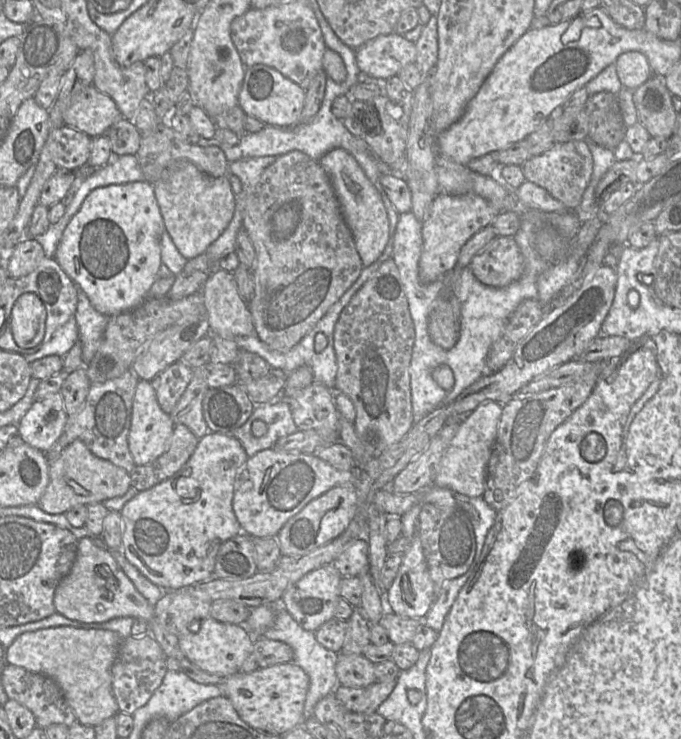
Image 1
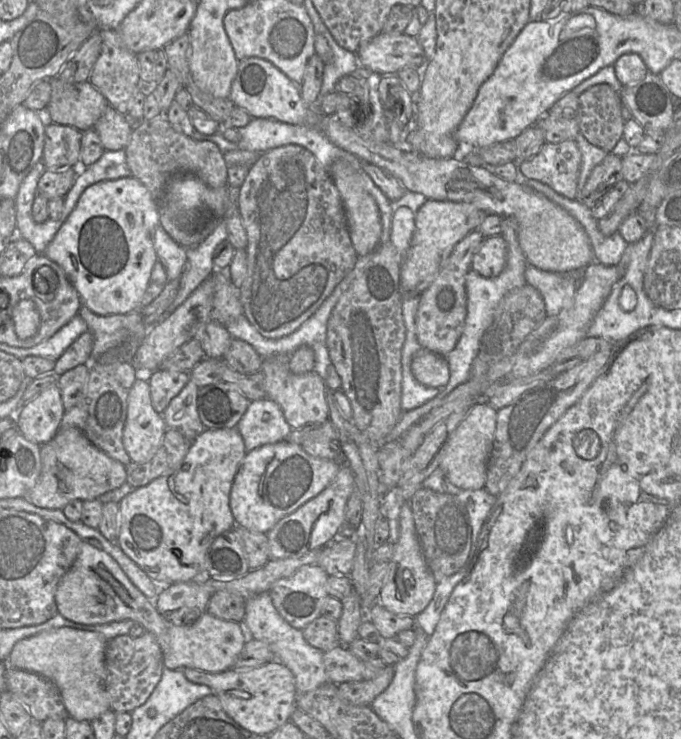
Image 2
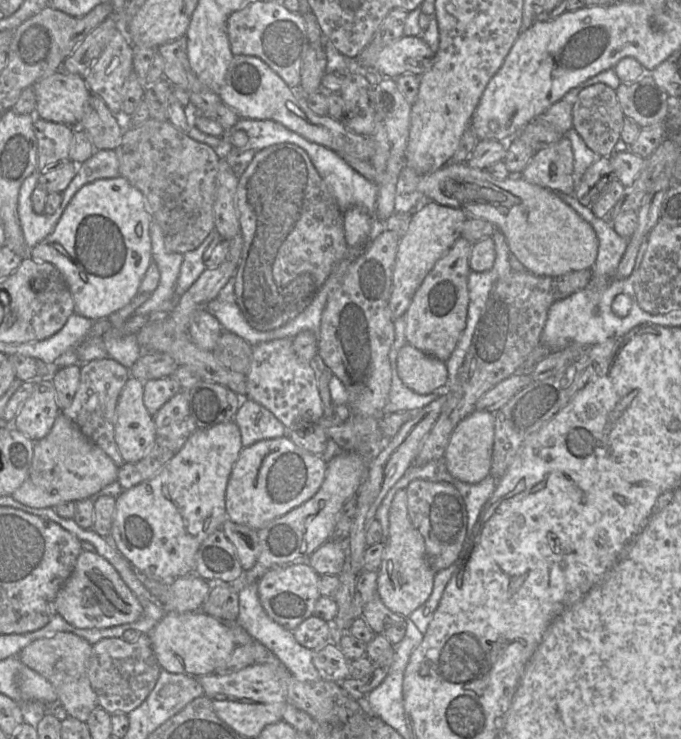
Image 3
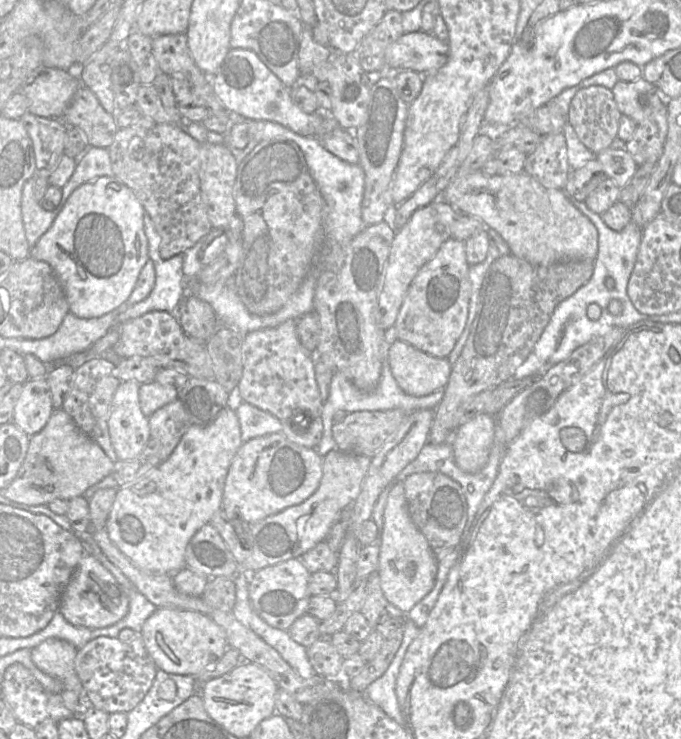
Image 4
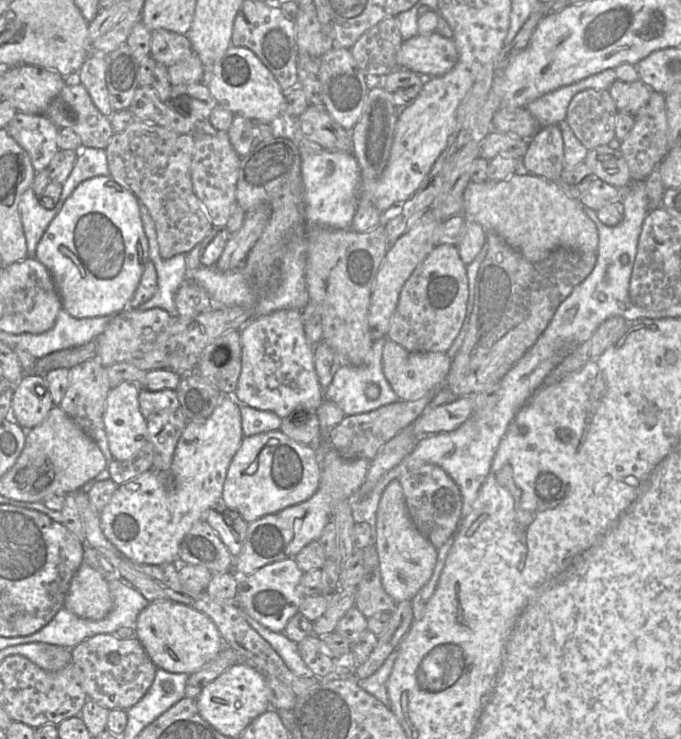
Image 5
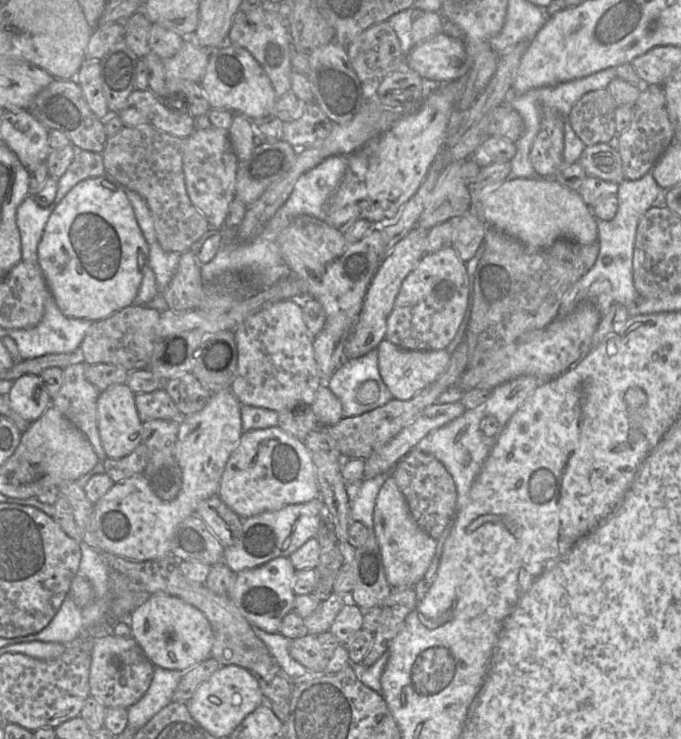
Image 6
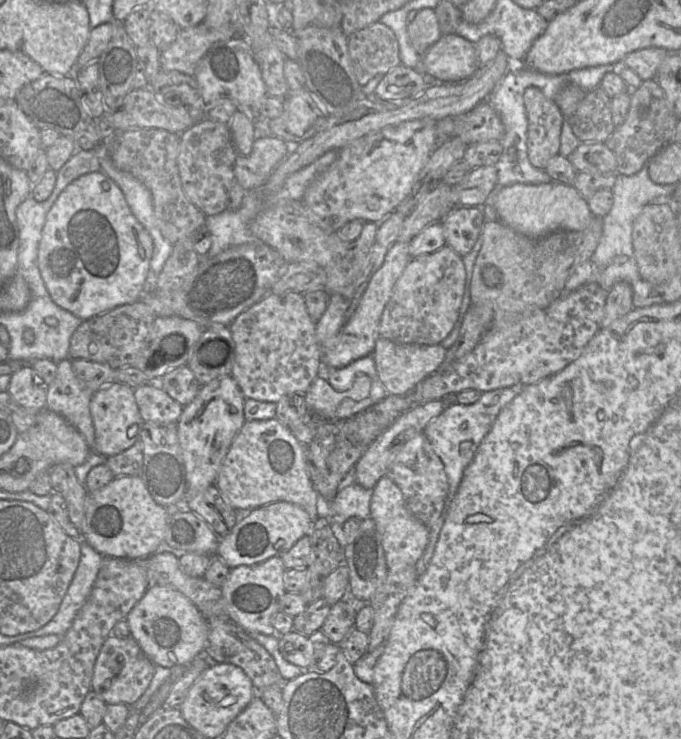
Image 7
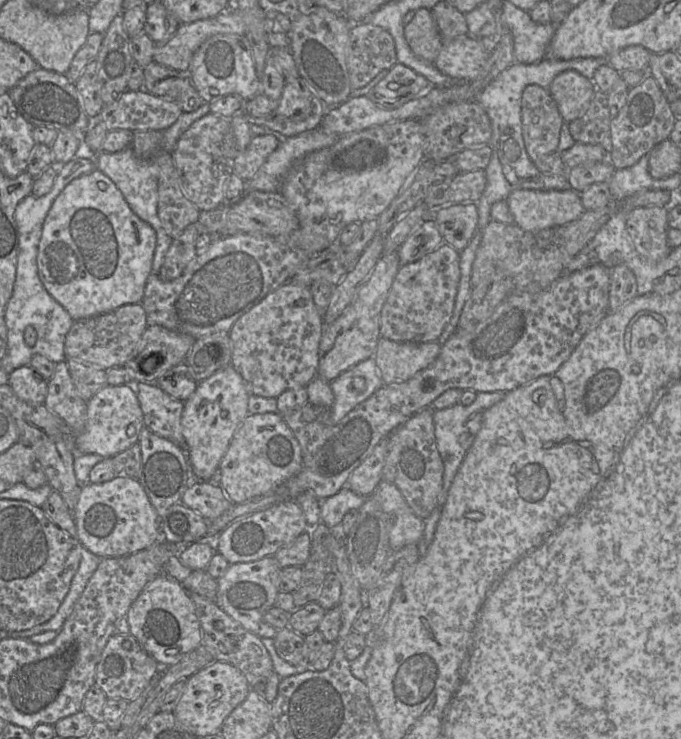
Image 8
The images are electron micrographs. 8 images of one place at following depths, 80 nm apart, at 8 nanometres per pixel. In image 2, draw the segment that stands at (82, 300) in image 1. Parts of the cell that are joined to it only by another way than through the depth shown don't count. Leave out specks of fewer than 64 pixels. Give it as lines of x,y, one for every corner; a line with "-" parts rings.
82,304
78,314
85,320
88,331
93,335
92,358
101,356
126,337
142,341
150,328
143,322
141,310
100,316

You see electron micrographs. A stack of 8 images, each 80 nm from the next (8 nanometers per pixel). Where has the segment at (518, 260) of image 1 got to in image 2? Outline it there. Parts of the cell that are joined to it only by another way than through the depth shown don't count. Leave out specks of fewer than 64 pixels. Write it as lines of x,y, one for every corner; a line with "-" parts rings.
501,236
485,238
472,257
470,269
484,278
498,276
506,265
507,243

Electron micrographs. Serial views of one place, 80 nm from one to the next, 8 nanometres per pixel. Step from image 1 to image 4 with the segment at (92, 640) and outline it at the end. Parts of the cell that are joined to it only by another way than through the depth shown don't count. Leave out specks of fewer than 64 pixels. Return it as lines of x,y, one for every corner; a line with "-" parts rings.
50,638
31,649
31,659
42,672
60,679
64,690
73,691
80,697
82,713
88,703
75,668
77,652
78,649
68,641

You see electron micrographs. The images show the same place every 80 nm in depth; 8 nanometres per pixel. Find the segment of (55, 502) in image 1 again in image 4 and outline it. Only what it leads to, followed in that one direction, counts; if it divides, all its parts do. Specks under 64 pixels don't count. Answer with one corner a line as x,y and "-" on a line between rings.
62,408
54,409
45,427
30,436
26,457
13,481
1,491
6,498
27,505
48,505
55,499
71,500
82,496
85,491
112,475
114,463
103,449
75,423
72,417

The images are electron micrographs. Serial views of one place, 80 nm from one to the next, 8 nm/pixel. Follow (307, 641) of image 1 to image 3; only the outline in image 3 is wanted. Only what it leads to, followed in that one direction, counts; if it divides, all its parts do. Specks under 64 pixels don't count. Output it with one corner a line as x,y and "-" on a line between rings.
244,583
239,590
239,615
237,622
257,641
269,648
300,681
318,681
321,678
313,663
314,650
301,645
293,631
273,620
263,608
258,583

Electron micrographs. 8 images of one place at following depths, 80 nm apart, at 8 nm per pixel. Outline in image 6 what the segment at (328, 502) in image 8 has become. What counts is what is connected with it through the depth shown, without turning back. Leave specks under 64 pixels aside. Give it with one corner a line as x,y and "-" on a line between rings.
388,471
370,479
363,479
359,483
359,490
356,497
349,500
352,521
359,521
368,529
373,530
376,498
382,484
390,476
391,471

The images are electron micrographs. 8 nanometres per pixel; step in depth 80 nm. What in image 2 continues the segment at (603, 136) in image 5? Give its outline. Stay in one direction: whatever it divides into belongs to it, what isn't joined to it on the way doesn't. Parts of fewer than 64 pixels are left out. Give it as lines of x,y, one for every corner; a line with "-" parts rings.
597,84
578,97
575,115
580,134
592,145
610,153
623,136
620,95
607,84

